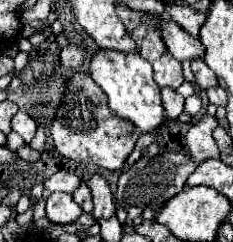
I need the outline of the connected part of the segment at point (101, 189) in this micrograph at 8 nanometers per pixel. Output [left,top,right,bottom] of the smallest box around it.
[88,173,116,221]

